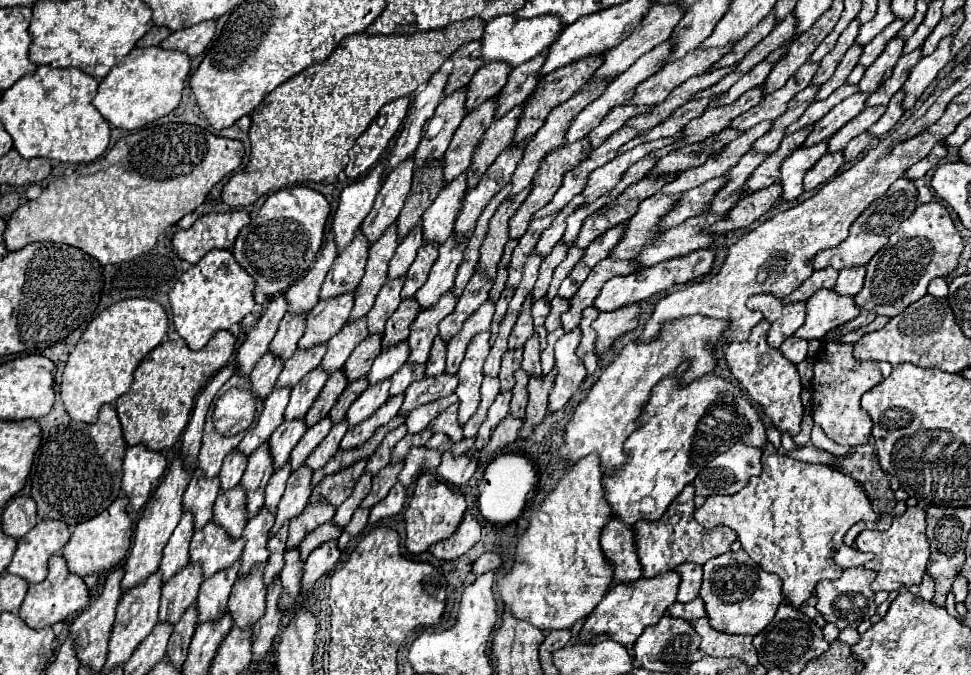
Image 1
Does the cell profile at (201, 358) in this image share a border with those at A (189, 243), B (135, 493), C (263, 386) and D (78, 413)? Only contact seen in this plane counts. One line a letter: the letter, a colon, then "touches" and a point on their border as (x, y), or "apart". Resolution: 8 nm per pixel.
A: apart
B: touches (145, 446)
C: apart
D: touches (135, 369)

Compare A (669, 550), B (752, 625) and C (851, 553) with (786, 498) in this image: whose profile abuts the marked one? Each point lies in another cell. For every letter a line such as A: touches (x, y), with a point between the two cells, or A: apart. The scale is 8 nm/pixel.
A: touches (715, 527)
B: touches (766, 571)
C: touches (834, 560)

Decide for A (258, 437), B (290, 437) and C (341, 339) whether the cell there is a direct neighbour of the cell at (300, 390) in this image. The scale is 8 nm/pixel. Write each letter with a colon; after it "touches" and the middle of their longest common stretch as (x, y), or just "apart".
A: touches (287, 404)
B: touches (294, 418)
C: touches (324, 369)

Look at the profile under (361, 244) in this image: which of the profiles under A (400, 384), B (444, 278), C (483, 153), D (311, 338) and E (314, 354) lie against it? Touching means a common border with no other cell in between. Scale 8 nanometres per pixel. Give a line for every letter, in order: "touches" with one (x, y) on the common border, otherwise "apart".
A: apart
B: apart
C: apart
D: touches (338, 294)
E: apart

